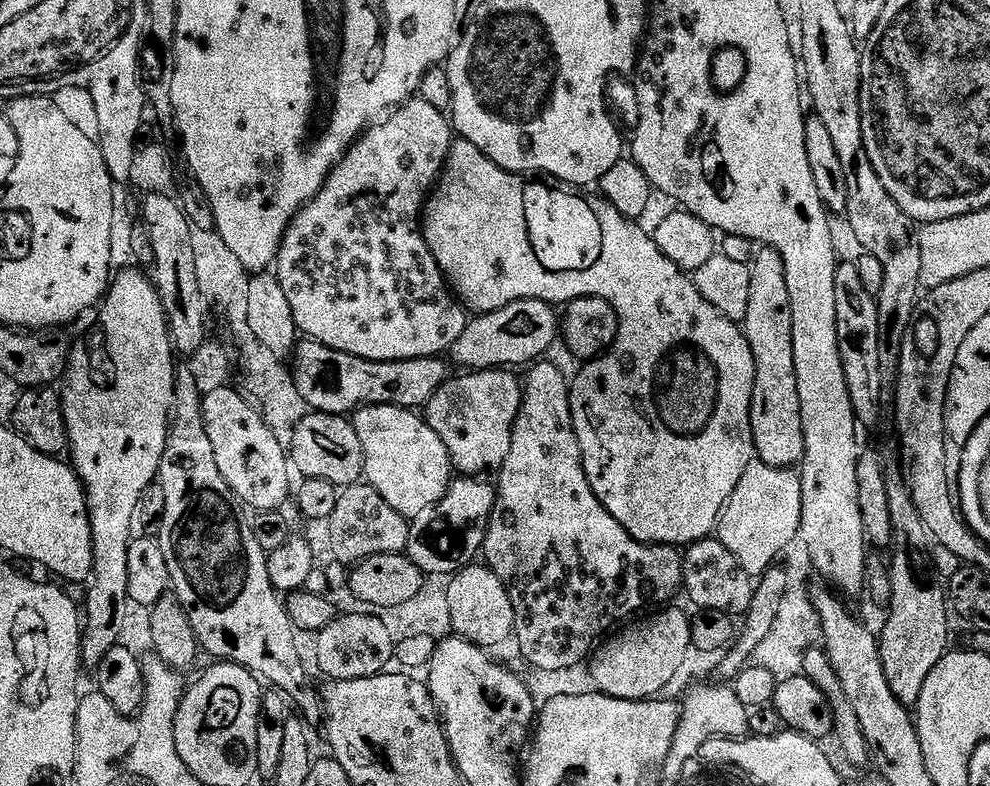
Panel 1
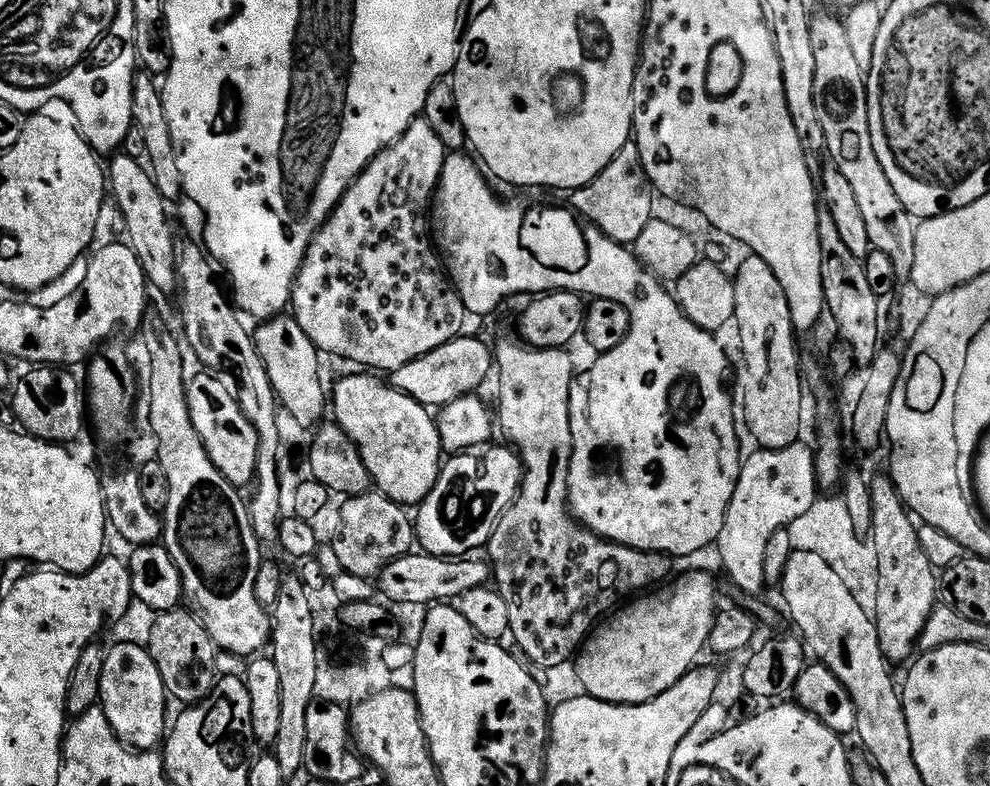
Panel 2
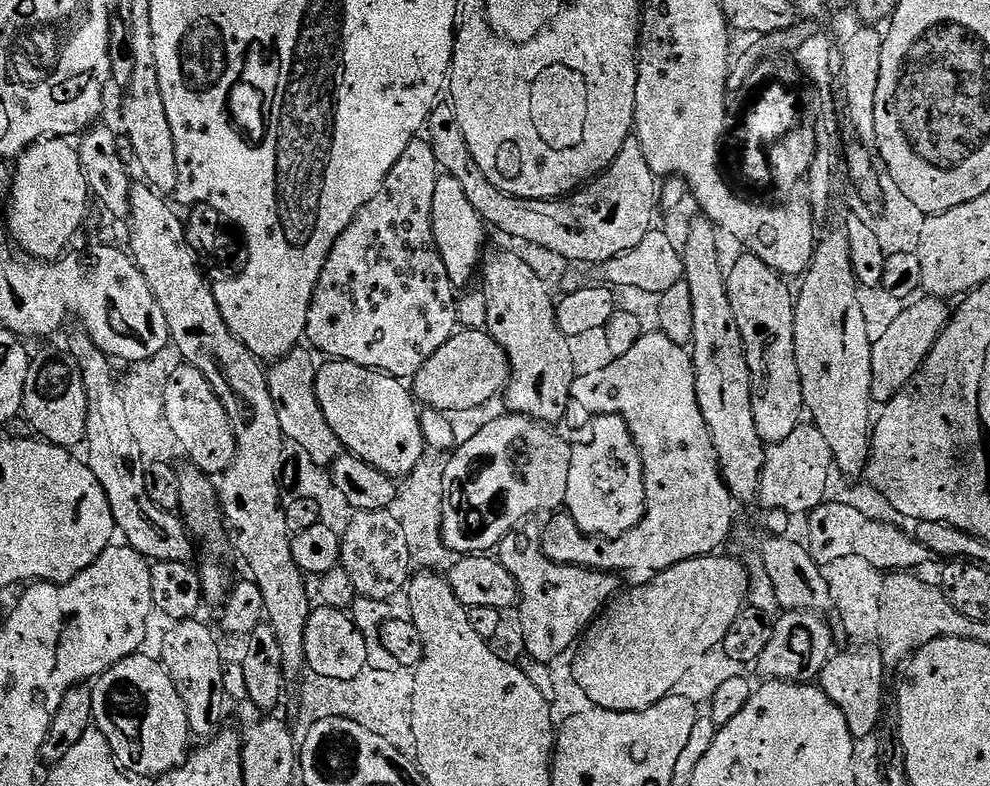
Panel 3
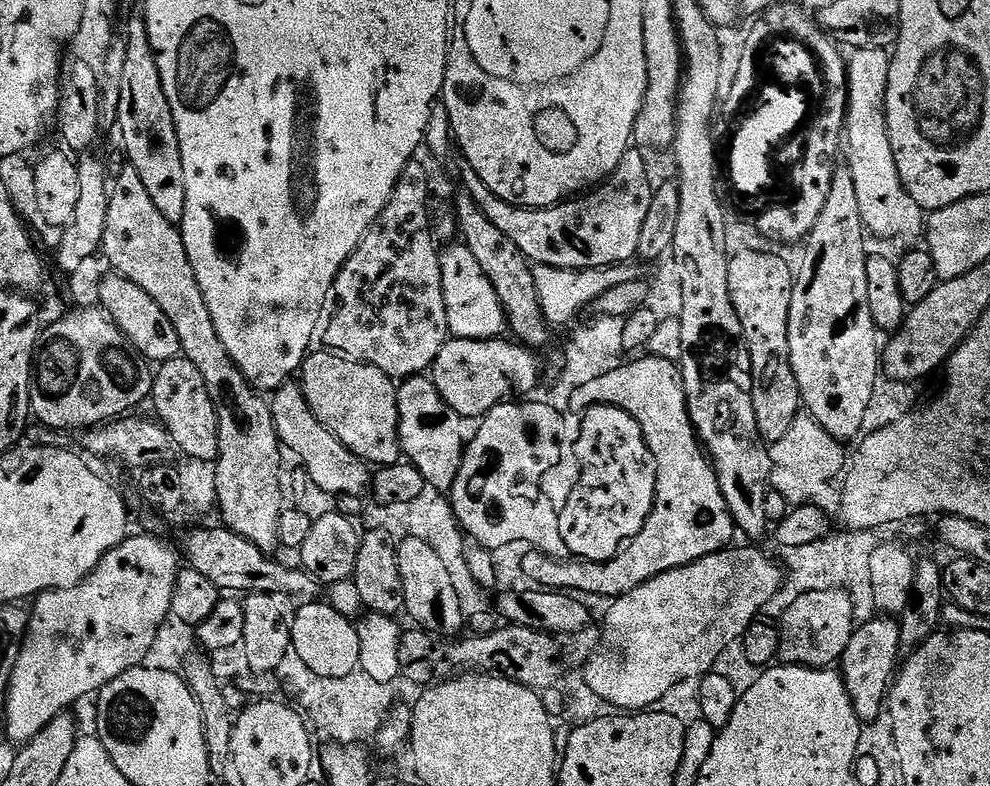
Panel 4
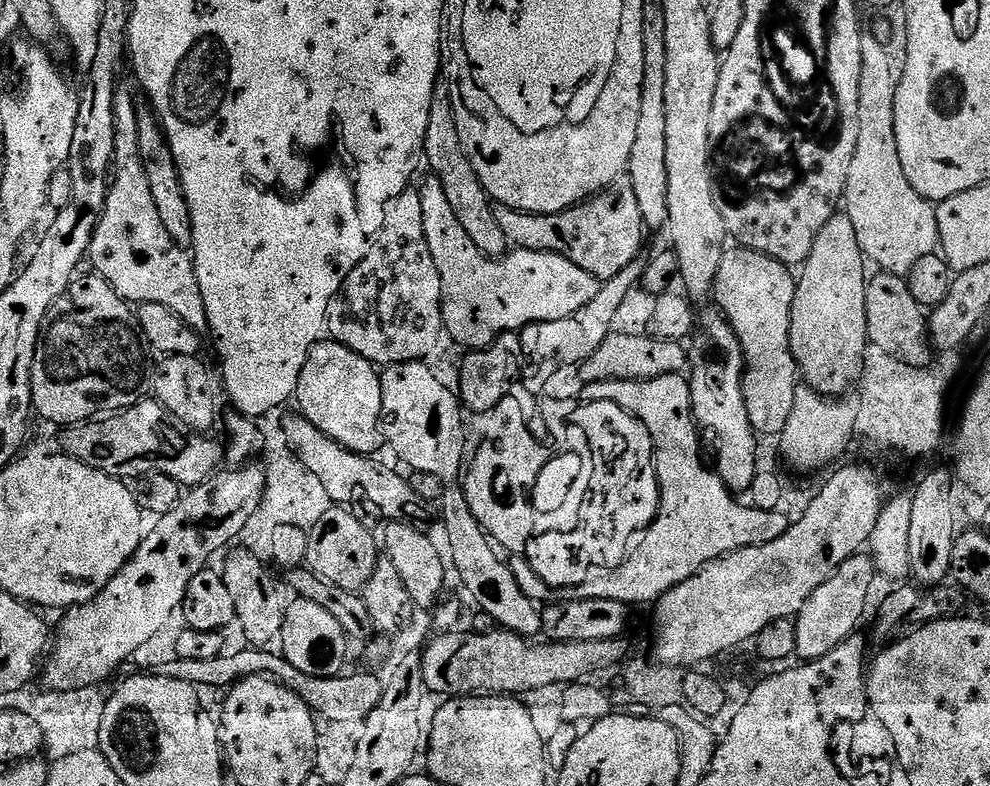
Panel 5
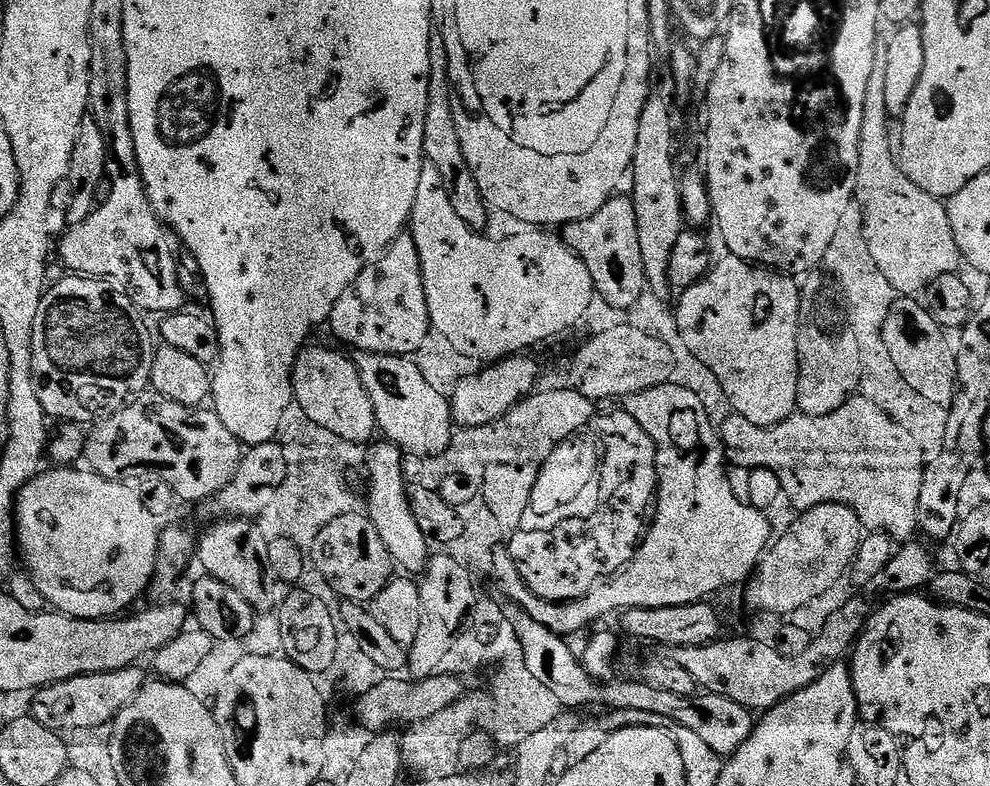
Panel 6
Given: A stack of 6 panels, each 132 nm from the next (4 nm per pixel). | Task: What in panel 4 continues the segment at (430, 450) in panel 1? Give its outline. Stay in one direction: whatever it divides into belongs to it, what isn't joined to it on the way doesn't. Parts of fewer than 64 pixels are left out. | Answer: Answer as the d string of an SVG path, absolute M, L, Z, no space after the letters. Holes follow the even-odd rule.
M313 351L305 356L303 369L298 376L298 383L306 394L306 402L314 418L318 418L326 430L333 432L358 459L369 465L387 466L397 463L402 451L399 398L393 377L374 366L361 364L359 360L349 360L338 352L323 351Z

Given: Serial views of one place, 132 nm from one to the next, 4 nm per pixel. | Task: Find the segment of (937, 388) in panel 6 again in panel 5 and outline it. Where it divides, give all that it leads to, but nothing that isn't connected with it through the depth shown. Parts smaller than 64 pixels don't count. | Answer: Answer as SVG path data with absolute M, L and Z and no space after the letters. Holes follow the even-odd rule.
M877 271L867 281L866 326L868 342L886 350L891 358L900 363L914 367L924 367L928 360L928 352L933 348L928 334L928 316L918 302L914 302L914 294L910 294L910 286L903 276L892 272Z

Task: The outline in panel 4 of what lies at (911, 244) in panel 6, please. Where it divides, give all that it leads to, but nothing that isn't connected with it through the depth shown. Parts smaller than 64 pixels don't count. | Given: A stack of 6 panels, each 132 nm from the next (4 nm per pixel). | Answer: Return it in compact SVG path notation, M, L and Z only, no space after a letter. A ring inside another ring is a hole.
M858 48L848 56L847 65L847 121L846 165L854 178L862 222L869 233L876 236L912 236L926 228L926 212L910 198L894 162L890 134L886 126L886 86L892 61L882 48Z

